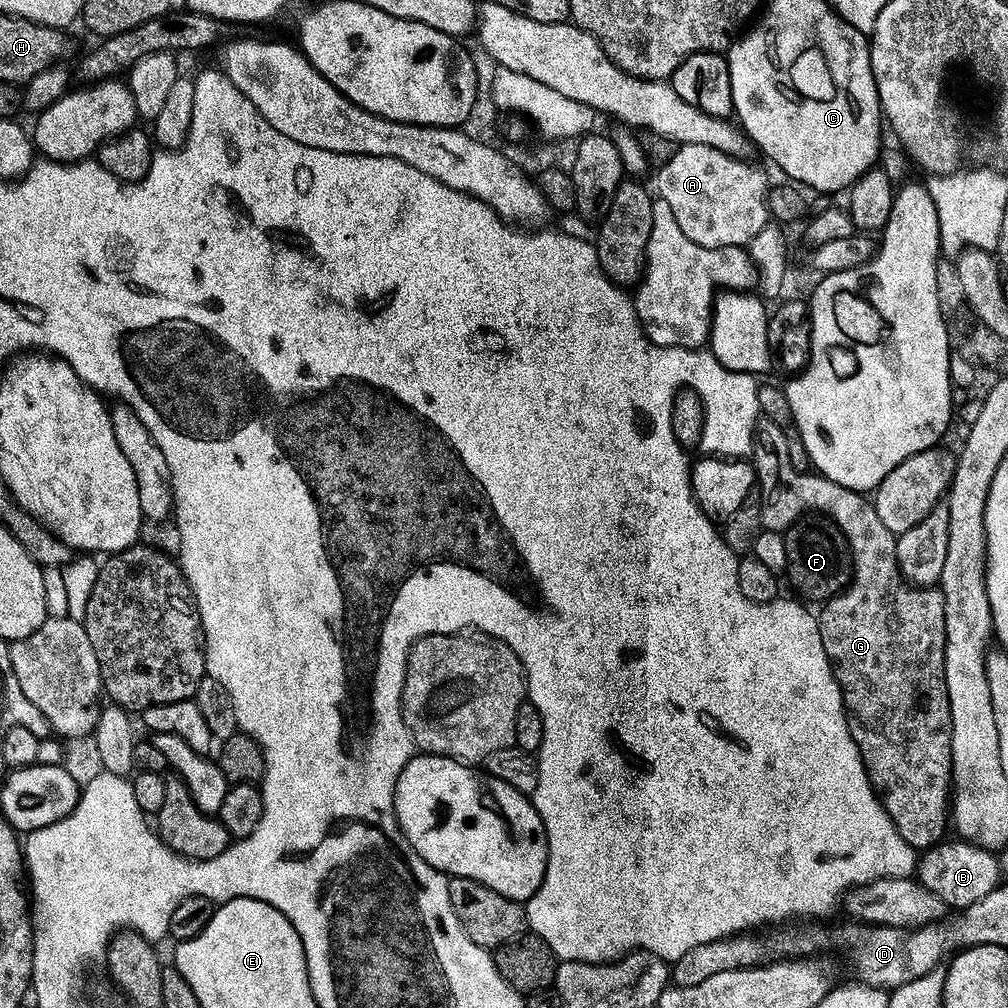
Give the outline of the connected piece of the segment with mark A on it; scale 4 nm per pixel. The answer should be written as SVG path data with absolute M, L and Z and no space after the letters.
M682 144L665 164L659 165L656 188L659 199L665 200L674 213L682 234L690 242L707 248L747 246L769 223L768 189L770 180L747 159L722 154L714 146Z

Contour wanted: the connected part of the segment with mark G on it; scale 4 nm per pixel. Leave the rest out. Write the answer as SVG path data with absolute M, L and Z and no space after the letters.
M763 418L756 421L750 463L756 470L763 531L783 534L801 518L807 517L804 516L807 512L821 512L821 517L838 526L850 546L852 582L818 612L822 646L844 699L850 738L854 738L858 746L864 769L868 771L868 781L879 796L880 805L886 814L890 814L898 834L906 838L911 848L932 848L945 837L944 818L950 814L950 783L954 778L952 715L944 677L944 593L936 586L917 586L905 581L896 561L897 533L882 526L875 503L865 493L838 486L838 482L830 482L830 478L812 470L794 470L786 450L786 434L782 434L774 422Z

